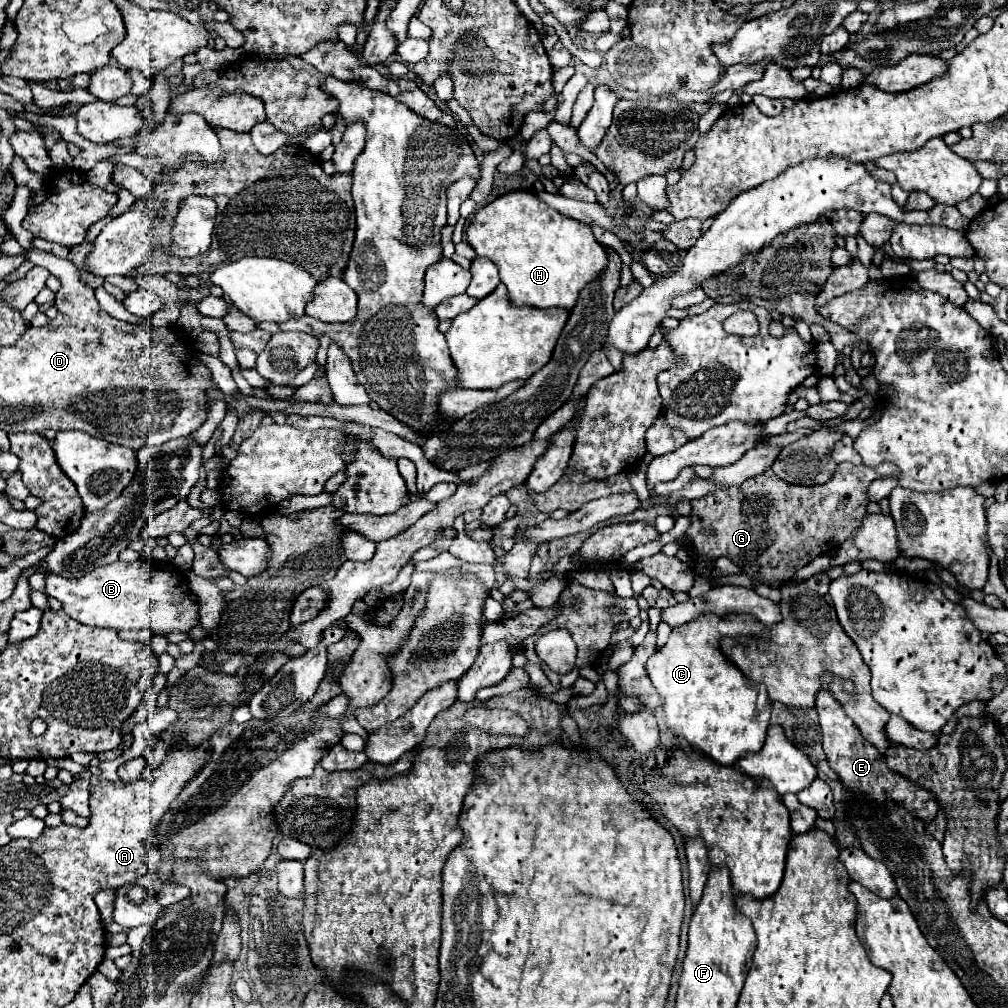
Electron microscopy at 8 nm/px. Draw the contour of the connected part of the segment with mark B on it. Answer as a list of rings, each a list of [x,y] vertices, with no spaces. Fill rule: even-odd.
[[[115,561],[109,563],[105,567],[97,567],[95,571],[79,577],[79,579],[67,579],[61,575],[53,575],[47,573],[45,577],[45,595],[47,597],[55,597],[57,601],[61,601],[63,611],[85,625],[91,627],[113,627],[113,629],[153,629],[157,633],[169,633],[169,631],[189,631],[197,621],[199,621],[199,609],[195,607],[195,603],[191,603],[189,593],[185,591],[185,587],[181,587],[181,582],[185,579],[179,579],[178,576],[167,577],[167,563],[159,563],[159,561],[133,561],[133,563],[125,563],[125,561]]]

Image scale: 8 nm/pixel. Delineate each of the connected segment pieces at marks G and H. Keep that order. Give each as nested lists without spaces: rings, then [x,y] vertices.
[[[841,463],[827,483],[803,487],[787,483],[779,479],[773,473],[773,469],[767,469],[763,475],[757,475],[755,479],[747,481],[737,495],[729,495],[729,491],[723,489],[713,495],[695,499],[691,511],[691,527],[687,529],[689,547],[695,555],[709,557],[713,561],[719,557],[727,557],[735,565],[739,565],[745,575],[761,577],[767,585],[787,581],[795,575],[797,569],[809,565],[805,563],[809,559],[805,555],[831,553],[853,533],[855,527],[859,527],[869,503],[867,487],[875,477],[877,477],[875,469],[867,465]]]
[[[509,191],[481,207],[467,227],[467,241],[479,257],[493,259],[499,269],[501,281],[511,295],[511,301],[517,305],[571,309],[579,291],[593,279],[593,275],[603,271],[603,267],[607,265],[605,247],[595,241],[591,227],[567,215],[561,215],[559,211],[543,203],[535,191]]]

